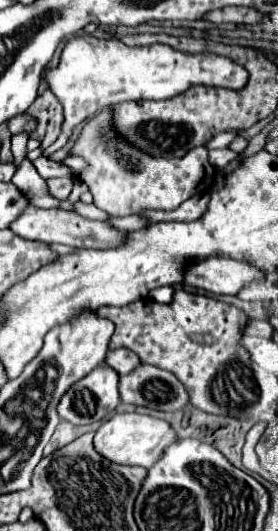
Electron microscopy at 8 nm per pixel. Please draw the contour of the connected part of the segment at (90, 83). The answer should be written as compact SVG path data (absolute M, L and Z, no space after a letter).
M76 36L68 40L58 68L50 70L46 80L64 106L66 118L60 138L46 148L46 154L52 154L66 144L76 124L92 118L108 106L126 100L168 100L184 94L194 84L240 90L248 82L248 72L240 64L234 64L234 60L212 52L190 54L168 44L126 46L118 38L100 40L94 36Z

